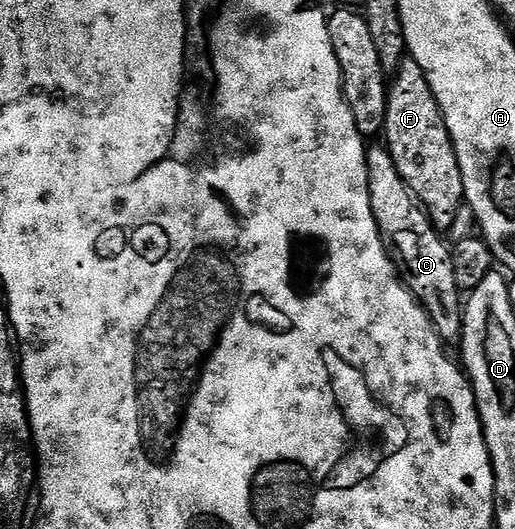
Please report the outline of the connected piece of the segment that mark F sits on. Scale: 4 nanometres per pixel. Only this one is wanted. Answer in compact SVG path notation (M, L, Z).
M411 57L402 60L388 88L389 103L383 138L395 160L395 168L399 168L399 176L403 176L413 194L429 211L434 226L442 232L449 232L466 200L459 160L455 156L443 112L431 92L431 84L427 84L427 76L423 76L423 68L419 68Z

